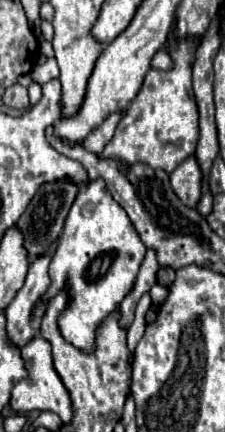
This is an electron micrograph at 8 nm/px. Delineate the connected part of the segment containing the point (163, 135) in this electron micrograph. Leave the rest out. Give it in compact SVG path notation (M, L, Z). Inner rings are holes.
M196 39L180 41L170 57L174 59L174 69L156 71L150 69L142 83L142 89L134 101L126 107L114 137L106 143L98 157L122 159L126 163L146 163L154 169L172 173L184 159L196 153L198 143L198 111L192 91L192 61L198 49Z

